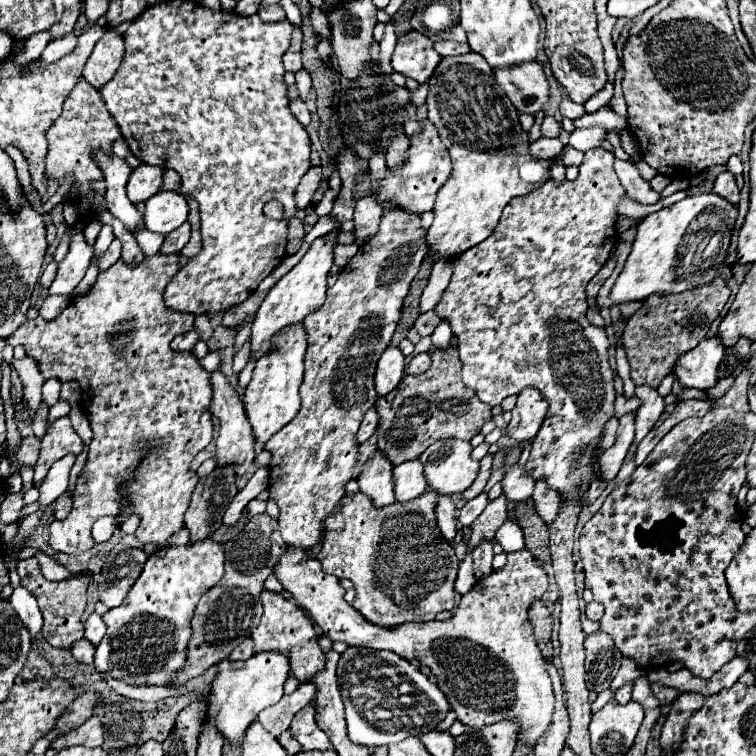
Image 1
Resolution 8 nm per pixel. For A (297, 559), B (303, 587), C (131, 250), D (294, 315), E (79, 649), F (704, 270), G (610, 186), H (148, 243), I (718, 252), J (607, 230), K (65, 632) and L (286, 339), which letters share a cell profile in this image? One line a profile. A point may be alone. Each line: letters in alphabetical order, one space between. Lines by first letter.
A B
C
D
E
F I
G J
H
K
L

